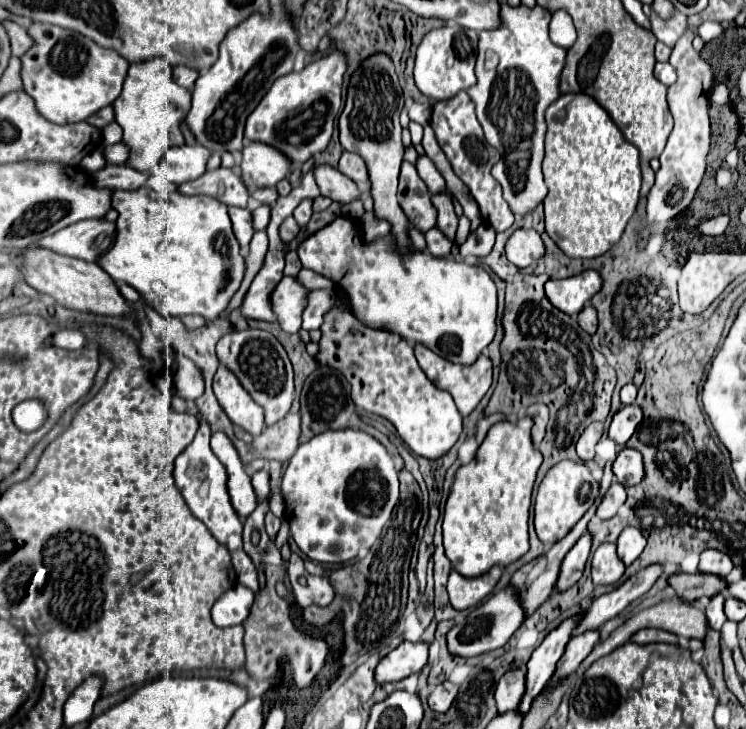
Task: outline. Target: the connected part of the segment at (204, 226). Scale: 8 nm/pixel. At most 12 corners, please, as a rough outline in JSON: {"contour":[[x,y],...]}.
{"contour":[[113,191],[97,259],[163,317],[217,319],[245,259],[227,205]]}

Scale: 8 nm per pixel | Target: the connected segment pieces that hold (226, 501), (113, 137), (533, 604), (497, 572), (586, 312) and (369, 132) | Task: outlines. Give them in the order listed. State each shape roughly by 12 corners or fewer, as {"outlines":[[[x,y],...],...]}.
{"outlines":[[[209,425],[175,461],[191,513],[229,547],[243,585],[259,591],[241,545],[243,523],[227,471],[209,447]],[[119,123],[103,129],[105,145],[121,143],[123,129]],[[597,505],[563,541],[511,577],[527,617],[551,595],[563,557],[587,531]],[[495,565],[479,577],[449,575],[447,593],[455,609],[485,599],[501,577]],[[591,303],[579,313],[579,325],[589,335],[597,331],[597,311]],[[387,53],[351,75],[345,151],[369,169],[375,215],[407,251],[397,203],[403,91]]]}

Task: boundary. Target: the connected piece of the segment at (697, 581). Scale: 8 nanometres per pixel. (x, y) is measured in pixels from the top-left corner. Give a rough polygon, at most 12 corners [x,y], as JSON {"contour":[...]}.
{"contour":[[671,575],[685,601],[707,601],[727,589],[717,575]]}

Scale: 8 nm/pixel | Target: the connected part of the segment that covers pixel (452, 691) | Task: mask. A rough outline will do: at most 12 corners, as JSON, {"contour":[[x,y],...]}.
{"contour":[[441,683],[429,695],[429,707],[445,713],[455,701],[459,685]]}

